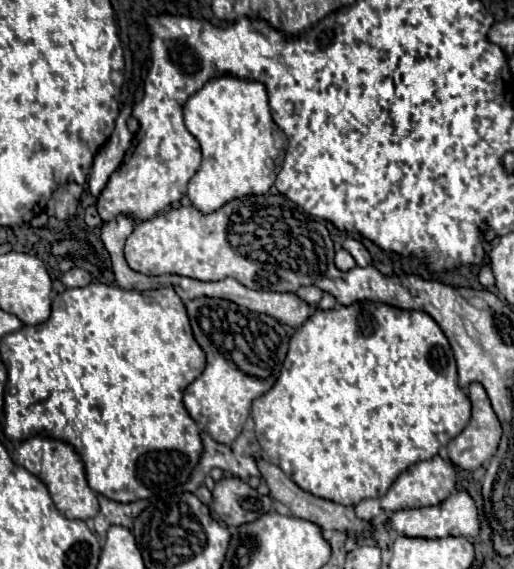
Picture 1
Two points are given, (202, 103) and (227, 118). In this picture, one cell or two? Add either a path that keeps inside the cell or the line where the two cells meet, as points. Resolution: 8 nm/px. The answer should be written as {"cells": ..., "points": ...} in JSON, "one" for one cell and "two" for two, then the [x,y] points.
{"cells":"one","points":[[215,115]]}

